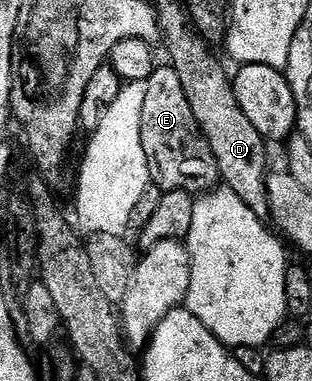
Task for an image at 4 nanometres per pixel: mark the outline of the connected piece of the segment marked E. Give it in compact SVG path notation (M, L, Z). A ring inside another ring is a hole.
M158 66L143 83L146 98L142 101L142 147L146 161L149 163L149 178L161 193L182 190L193 194L213 191L221 183L220 171L214 162L214 154L210 154L210 146L198 126L194 122L194 110L190 110L190 102L182 90L182 81L170 66Z

